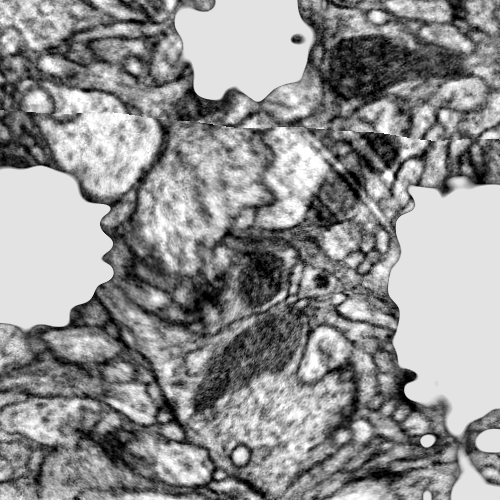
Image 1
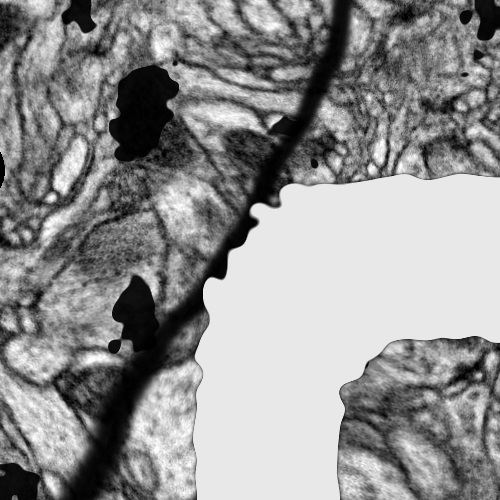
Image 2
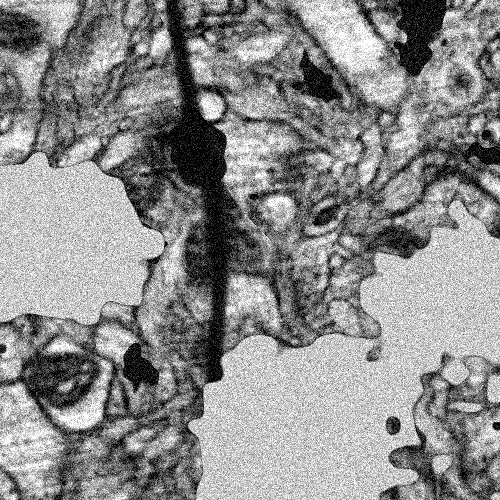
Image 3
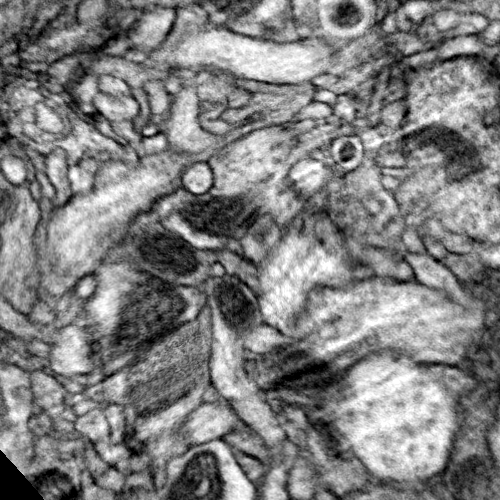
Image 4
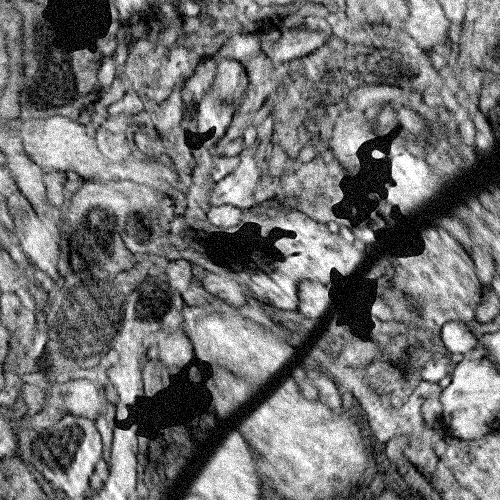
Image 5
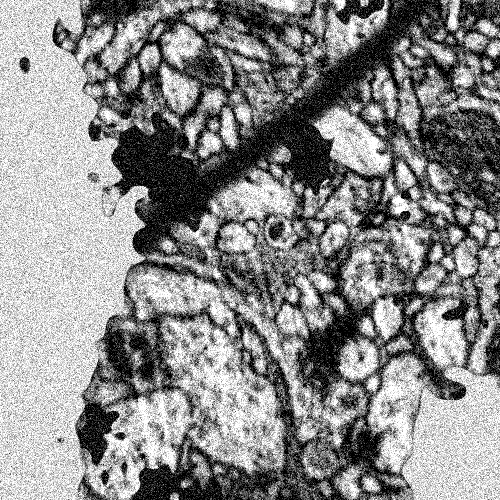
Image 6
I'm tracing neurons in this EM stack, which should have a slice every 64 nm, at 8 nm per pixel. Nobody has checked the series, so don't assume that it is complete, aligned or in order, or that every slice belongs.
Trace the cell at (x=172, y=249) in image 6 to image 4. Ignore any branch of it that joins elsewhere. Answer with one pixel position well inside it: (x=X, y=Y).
(x=257, y=242)

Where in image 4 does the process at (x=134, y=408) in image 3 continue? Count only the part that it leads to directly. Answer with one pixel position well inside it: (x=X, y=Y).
(x=241, y=437)

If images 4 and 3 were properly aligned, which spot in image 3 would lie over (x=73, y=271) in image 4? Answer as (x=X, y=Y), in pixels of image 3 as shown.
(x=126, y=108)

